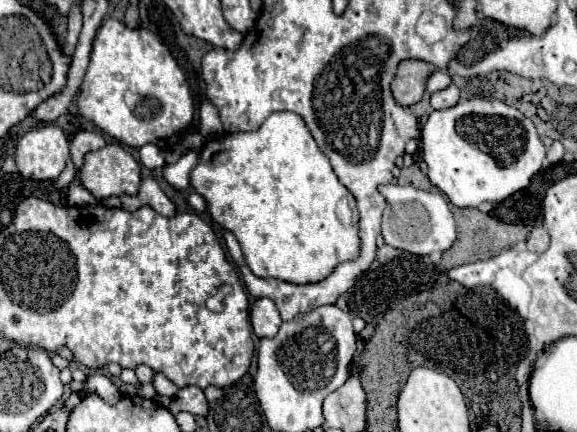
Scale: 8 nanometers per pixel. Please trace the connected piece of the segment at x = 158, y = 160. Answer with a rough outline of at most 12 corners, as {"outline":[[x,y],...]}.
{"outline":[[156,144],[140,148],[144,166],[164,166],[164,152]]}

